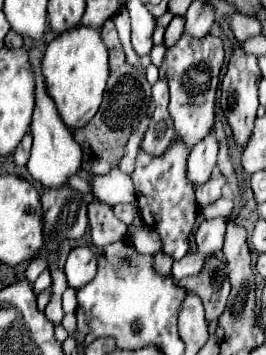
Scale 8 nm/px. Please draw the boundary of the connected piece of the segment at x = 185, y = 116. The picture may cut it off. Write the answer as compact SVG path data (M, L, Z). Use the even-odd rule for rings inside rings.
M182 35L180 41L166 51L160 65L160 77L166 77L170 85L170 115L174 119L176 137L182 139L188 147L196 145L212 129L218 73L222 61L224 49L220 37L206 35L202 39L196 39L192 35Z

